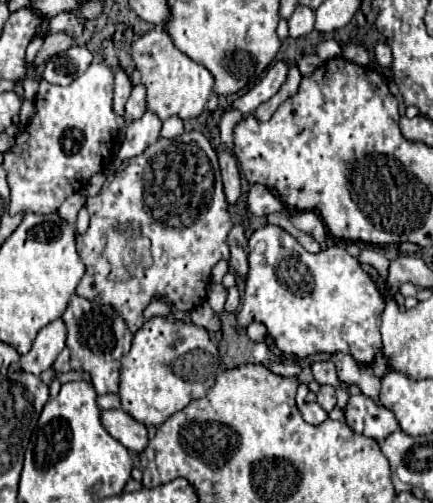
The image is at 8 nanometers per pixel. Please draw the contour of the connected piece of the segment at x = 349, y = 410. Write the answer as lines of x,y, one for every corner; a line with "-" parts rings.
350,395
344,407
344,419
354,433
372,437
372,439
386,439
390,433
398,429
398,421
392,411
374,403
374,399
366,395

